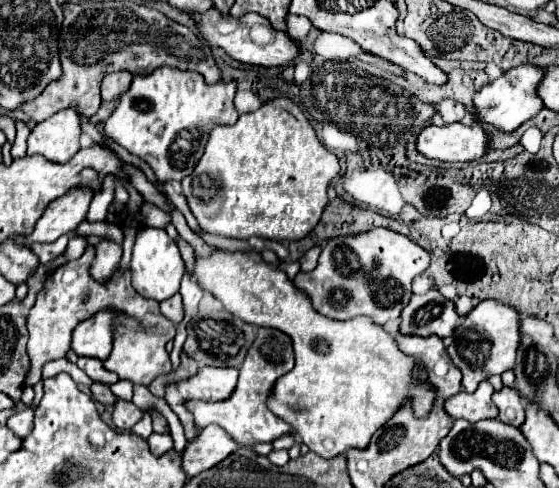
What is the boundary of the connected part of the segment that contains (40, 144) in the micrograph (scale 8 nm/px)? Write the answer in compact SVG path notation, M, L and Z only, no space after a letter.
M63 110L63 114L53 114L45 122L37 124L27 140L27 154L41 154L51 162L67 162L81 146L81 122L73 110Z

